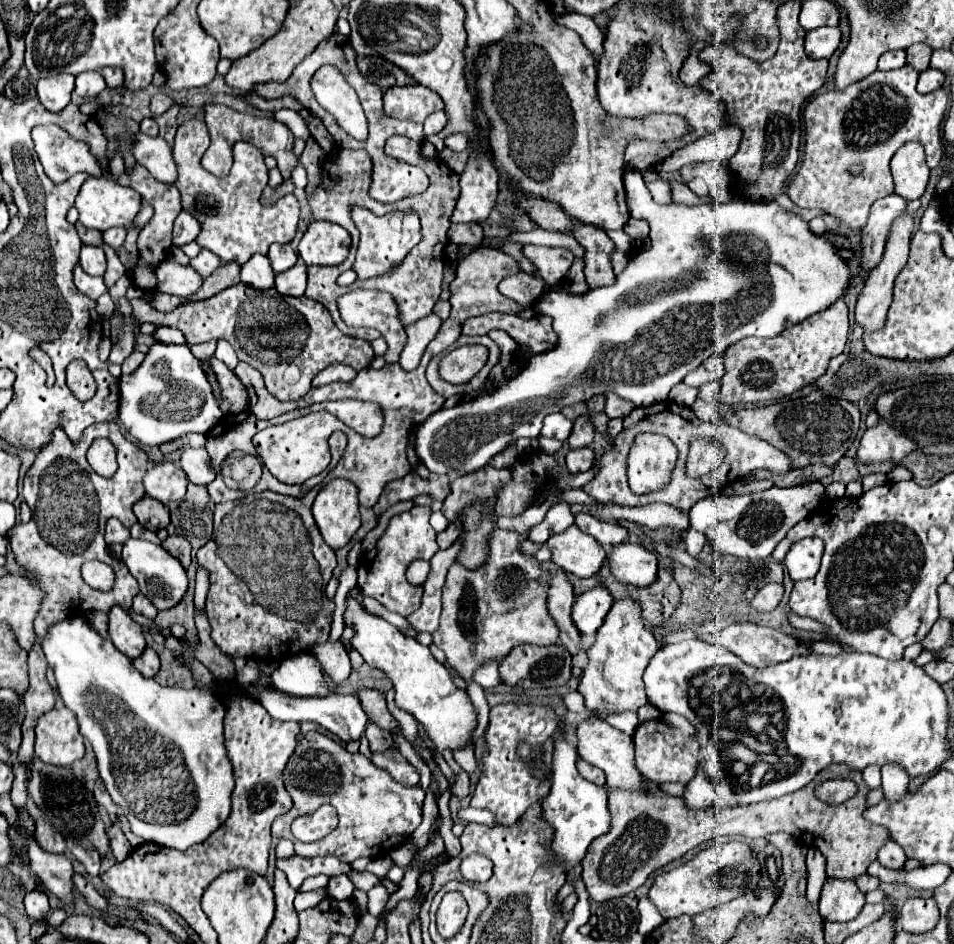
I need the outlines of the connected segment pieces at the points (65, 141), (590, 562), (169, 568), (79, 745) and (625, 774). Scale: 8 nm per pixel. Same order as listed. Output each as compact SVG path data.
M36 126L32 138L44 172L52 182L66 182L76 172L88 172L92 176L100 174L100 166L88 146L74 140L60 126Z
M572 524L566 532L550 536L546 546L552 552L552 562L562 570L572 572L580 578L594 576L606 560L606 552L594 538L582 534L576 524Z
M128 538L124 542L124 550L122 550L122 560L128 566L130 574L138 580L140 584L140 592L158 608L158 610L166 610L172 608L180 602L180 598L184 596L186 588L188 588L188 576L186 570L182 568L182 564L170 556L162 546L152 544L148 540L138 540L138 538Z
M60 708L50 710L38 718L36 724L36 756L52 766L68 766L84 756L84 738L78 732L78 722L72 710Z
M584 720L578 724L578 756L586 762L598 766L606 774L606 790L648 790L648 782L640 774L634 762L634 742L632 736L620 732L608 722Z

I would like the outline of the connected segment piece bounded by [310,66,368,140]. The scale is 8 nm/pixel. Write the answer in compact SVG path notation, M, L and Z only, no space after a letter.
M322 66L310 84L318 104L336 118L338 126L346 134L356 140L364 140L368 136L368 122L358 96L336 66Z

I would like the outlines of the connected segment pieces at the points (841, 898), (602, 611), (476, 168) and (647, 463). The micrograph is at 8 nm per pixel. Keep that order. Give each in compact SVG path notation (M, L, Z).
M826 878L818 902L818 912L822 920L848 922L854 916L858 916L862 906L864 906L864 894L858 890L854 882Z
M594 586L586 590L584 594L580 594L574 604L574 614L572 614L576 628L584 636L594 634L602 626L612 604L614 604L614 598L606 586Z
M480 150L470 156L460 176L460 188L462 194L450 218L451 223L486 220L498 196L498 172Z
M638 434L634 438L634 444L630 448L628 454L628 484L632 484L632 492L634 494L648 494L662 489L668 482L670 482L670 474L676 466L676 446L662 434Z

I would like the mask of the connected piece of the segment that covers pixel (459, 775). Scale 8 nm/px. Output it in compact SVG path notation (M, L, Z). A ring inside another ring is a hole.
M450 750L444 752L444 760L446 760L448 766L452 768L452 772L456 774L456 784L454 784L452 792L454 792L456 796L466 796L466 794L468 794L468 786L470 786L470 782L468 782L468 774L456 764L456 760L452 758L452 752L450 752Z

